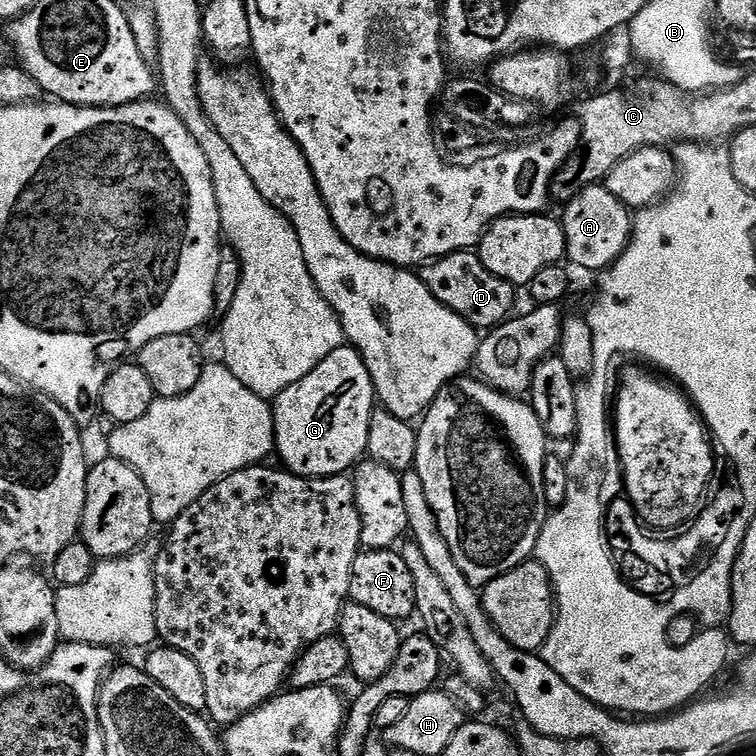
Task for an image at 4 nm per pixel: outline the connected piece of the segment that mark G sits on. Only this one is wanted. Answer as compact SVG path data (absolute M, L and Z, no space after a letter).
M341 346L306 378L286 386L271 401L276 435L275 455L294 476L342 476L351 473L368 451L370 418L377 407L376 387L359 352Z

